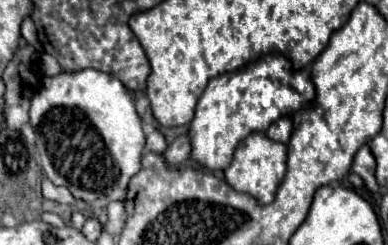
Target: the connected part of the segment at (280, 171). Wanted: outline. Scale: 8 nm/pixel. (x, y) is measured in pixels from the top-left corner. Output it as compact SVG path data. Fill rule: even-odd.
M251 133L243 139L233 155L231 165L225 169L225 181L239 193L247 193L259 201L259 205L269 205L275 199L275 191L285 177L287 145L271 141L265 133Z

